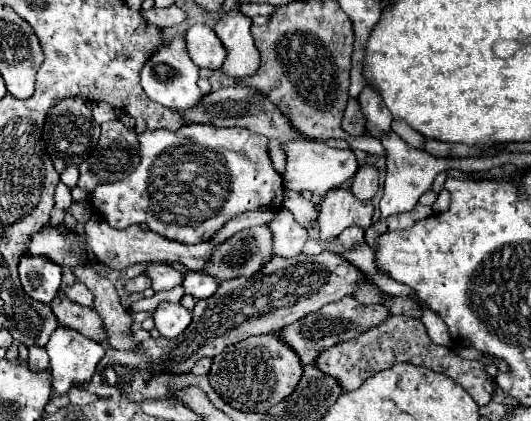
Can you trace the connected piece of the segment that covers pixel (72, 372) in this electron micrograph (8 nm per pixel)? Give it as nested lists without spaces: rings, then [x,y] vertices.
[[[57,328],[51,334],[51,340],[47,342],[47,354],[51,358],[51,372],[53,372],[53,392],[57,396],[67,394],[73,386],[83,386],[85,382],[89,382],[89,378],[93,378],[97,362],[103,358],[105,350],[99,342],[83,336],[81,332],[69,330],[69,328]]]

